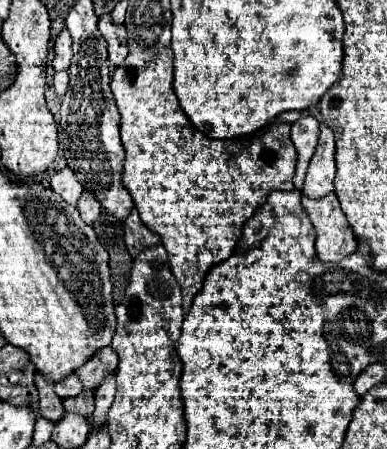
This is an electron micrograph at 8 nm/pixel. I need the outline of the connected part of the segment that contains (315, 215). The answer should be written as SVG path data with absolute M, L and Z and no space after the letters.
M332 192L320 202L302 196L302 206L316 228L316 252L322 262L340 262L356 250L356 236Z

